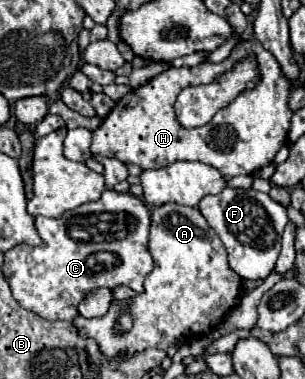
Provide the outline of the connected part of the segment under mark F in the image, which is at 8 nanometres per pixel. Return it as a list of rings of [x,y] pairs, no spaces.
[[[226,187],[218,195],[208,195],[200,201],[200,213],[208,225],[218,233],[228,249],[230,267],[242,279],[266,279],[276,265],[280,253],[280,239],[286,227],[286,207],[272,201],[266,193],[256,189],[230,189]]]

